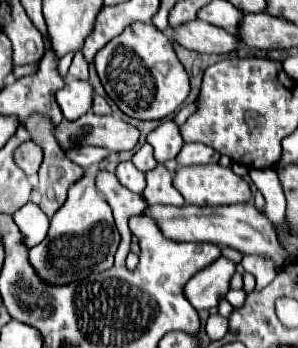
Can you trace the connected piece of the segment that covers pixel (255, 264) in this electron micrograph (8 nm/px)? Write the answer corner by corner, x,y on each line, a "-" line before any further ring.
244,255
242,267
256,277
256,289
254,291
262,291
278,275
278,265
272,259
268,261
268,259
256,257
256,255

